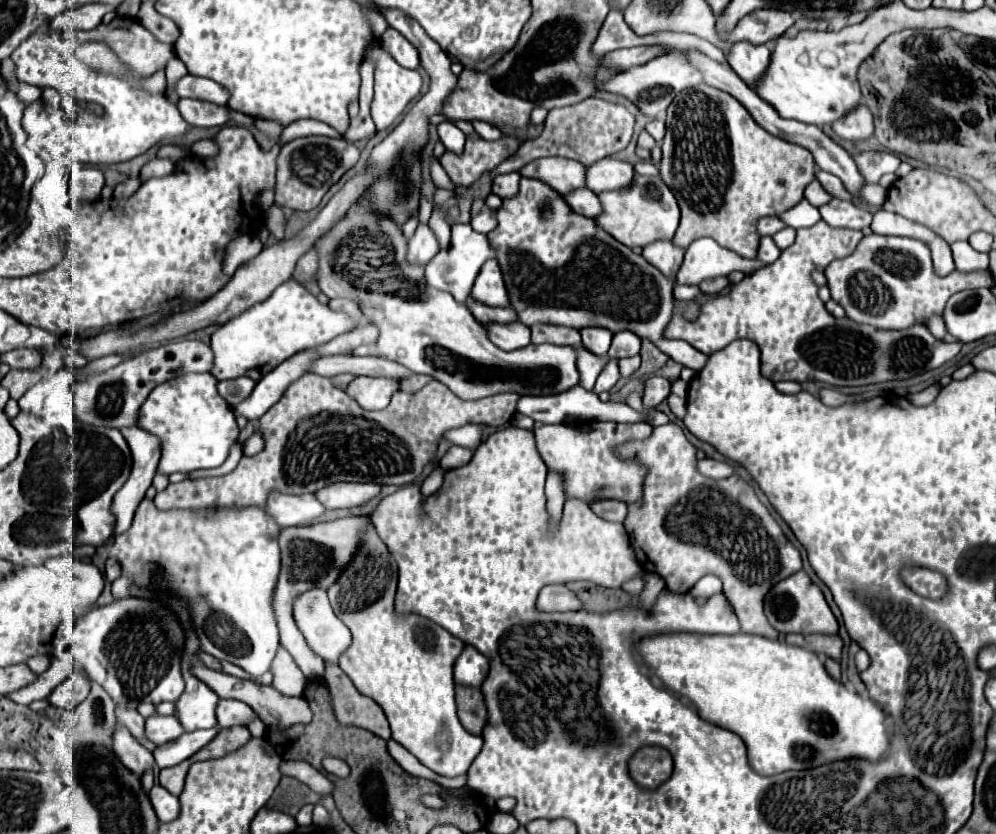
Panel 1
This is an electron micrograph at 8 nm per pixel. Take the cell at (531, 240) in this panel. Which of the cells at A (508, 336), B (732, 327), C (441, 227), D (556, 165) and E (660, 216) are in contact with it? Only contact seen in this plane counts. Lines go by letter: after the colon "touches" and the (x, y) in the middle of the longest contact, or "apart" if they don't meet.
A: touches (523, 323)
B: touches (680, 339)
C: apart
D: touches (544, 183)
E: touches (611, 235)

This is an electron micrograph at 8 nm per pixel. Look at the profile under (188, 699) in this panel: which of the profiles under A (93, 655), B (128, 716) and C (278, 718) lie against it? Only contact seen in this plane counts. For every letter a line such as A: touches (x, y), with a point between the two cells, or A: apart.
A: touches (182, 690)
B: apart
C: touches (206, 685)

